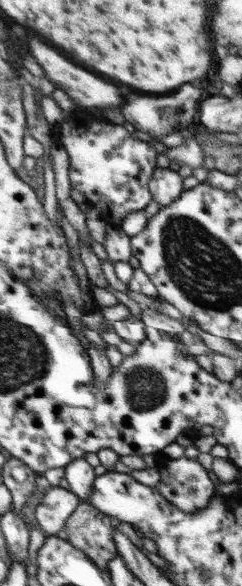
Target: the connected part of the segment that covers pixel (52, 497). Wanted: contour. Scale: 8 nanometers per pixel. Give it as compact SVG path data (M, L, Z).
M51 487L36 511L45 533L50 536L67 530L68 522L82 502L82 498L71 489Z

